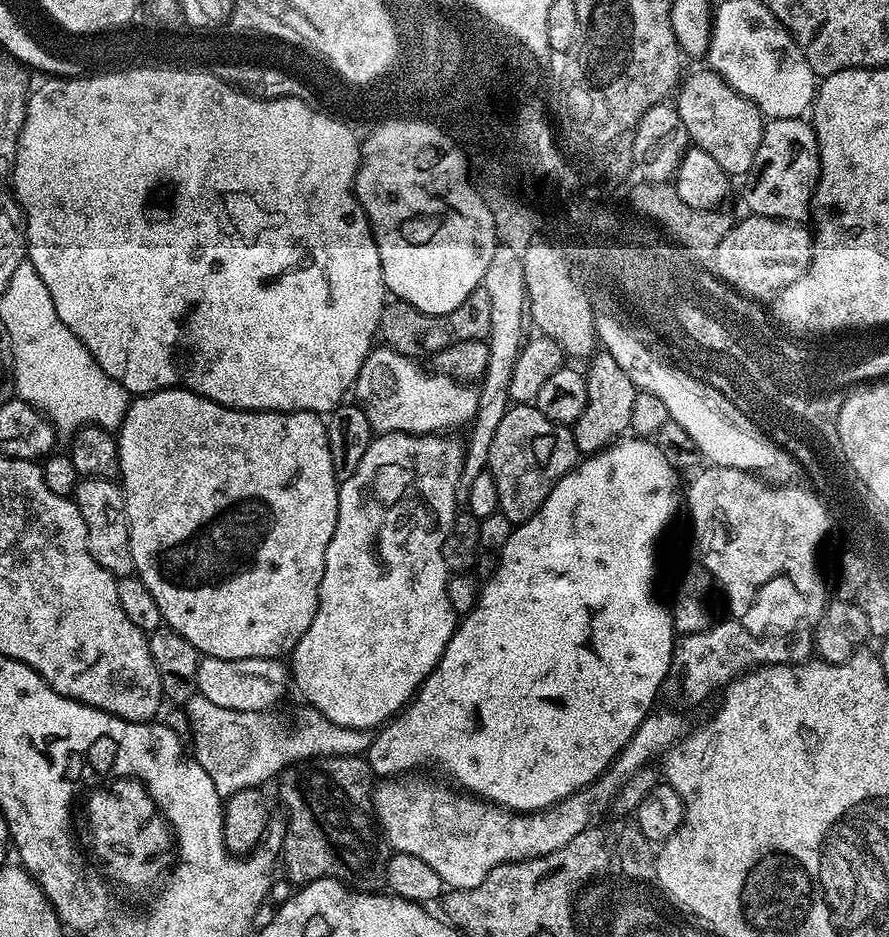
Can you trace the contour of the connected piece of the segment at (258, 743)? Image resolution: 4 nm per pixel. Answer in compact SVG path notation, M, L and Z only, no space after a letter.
M197 694L189 698L188 728L192 731L190 752L196 761L210 774L214 790L222 798L238 794L238 790L260 788L267 780L275 781L284 771L280 767L292 767L306 760L319 760L322 756L359 756L367 753L372 745L372 736L362 728L347 728L330 722L311 706L300 712L300 726L288 732L280 727L277 732L268 732L268 724L260 717L264 712L230 710L216 706Z

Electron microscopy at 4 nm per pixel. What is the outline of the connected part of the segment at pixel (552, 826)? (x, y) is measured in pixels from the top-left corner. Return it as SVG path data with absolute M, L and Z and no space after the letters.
M657 707L648 713L647 718L634 730L630 742L621 750L619 756L613 760L612 765L598 777L598 779L582 792L575 792L558 802L553 808L544 808L541 812L513 812L510 808L501 808L499 804L490 804L472 794L465 794L451 787L443 788L432 780L408 780L412 778L384 778L373 787L372 810L376 813L376 823L382 833L383 839L388 840L387 847L397 852L414 854L414 858L422 858L429 866L438 870L438 878L444 880L449 889L459 890L478 886L500 864L510 860L529 860L532 856L550 854L554 850L564 848L578 834L582 834L593 823L592 815L595 812L609 811L610 805L615 801L618 790L638 770L649 767L653 762L659 761L664 753L668 752L686 735L684 720L676 712L668 708Z

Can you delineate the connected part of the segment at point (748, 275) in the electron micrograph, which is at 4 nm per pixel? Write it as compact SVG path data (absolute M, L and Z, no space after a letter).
M748 214L745 220L736 224L733 236L728 236L728 240L720 244L715 275L720 275L719 279L741 296L759 302L764 300L763 296L775 297L786 286L798 282L812 265L814 236L804 227L800 222Z

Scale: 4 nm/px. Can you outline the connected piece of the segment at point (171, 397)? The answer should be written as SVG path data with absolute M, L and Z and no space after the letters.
M163 388L136 396L129 403L126 418L118 429L120 475L128 515L128 537L135 575L154 594L163 623L182 634L204 656L222 659L277 659L287 657L306 634L316 613L320 583L326 562L326 546L338 522L340 484L330 458L328 430L315 412L253 412L227 408L187 388Z

